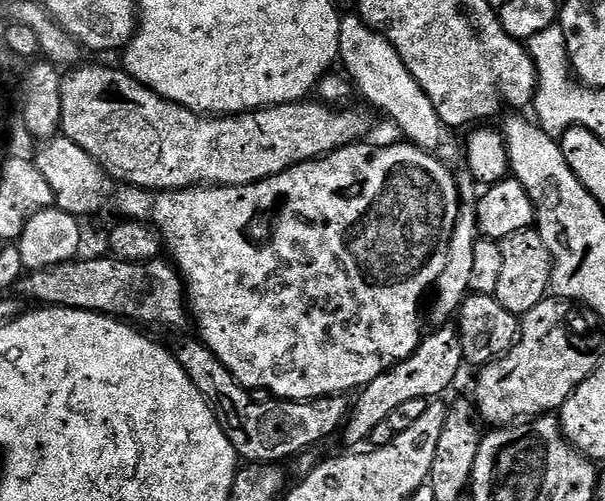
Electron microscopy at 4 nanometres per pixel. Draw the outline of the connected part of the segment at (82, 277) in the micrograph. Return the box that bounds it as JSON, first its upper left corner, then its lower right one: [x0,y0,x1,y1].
[18,255,189,325]

